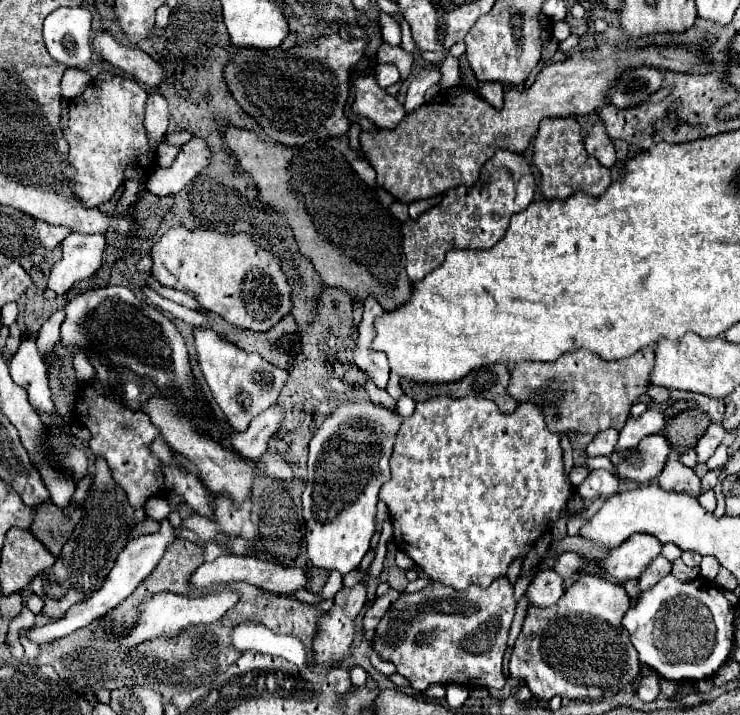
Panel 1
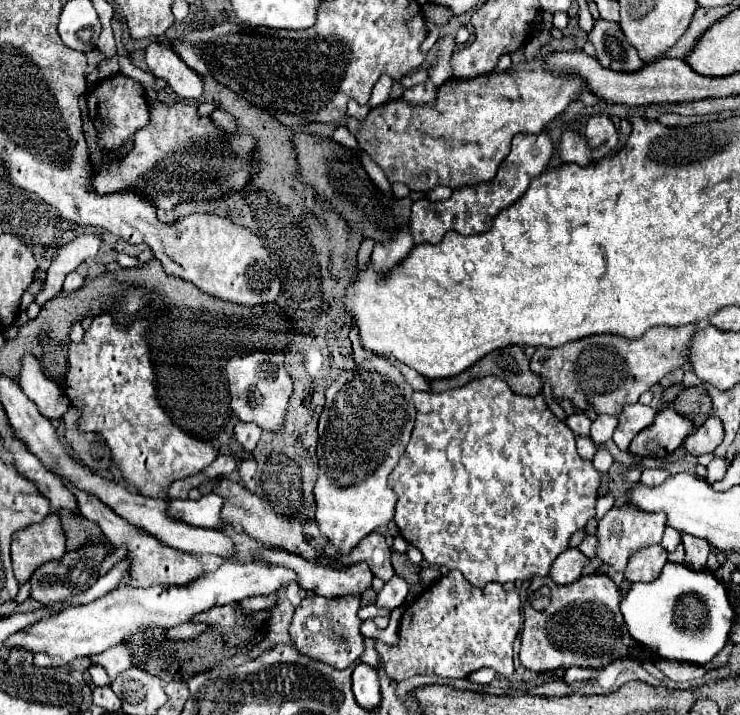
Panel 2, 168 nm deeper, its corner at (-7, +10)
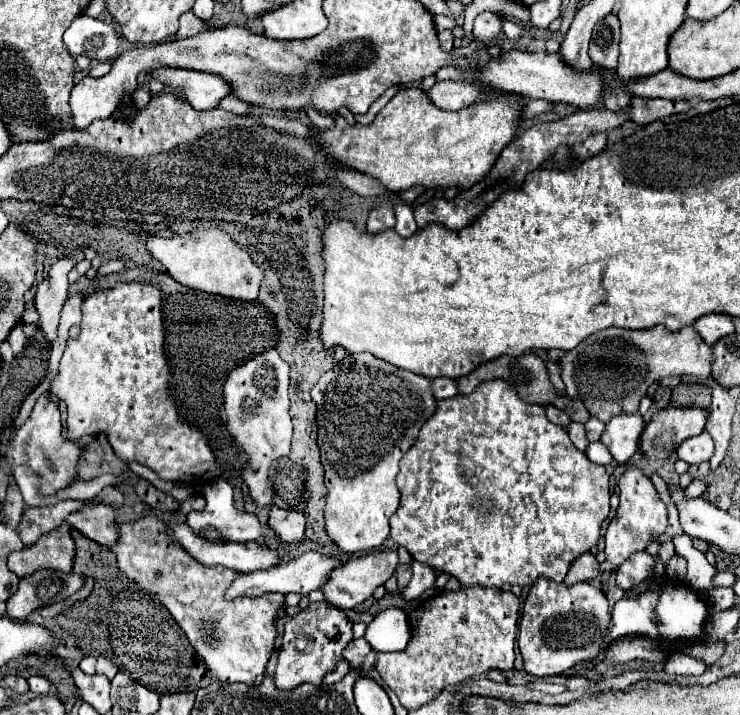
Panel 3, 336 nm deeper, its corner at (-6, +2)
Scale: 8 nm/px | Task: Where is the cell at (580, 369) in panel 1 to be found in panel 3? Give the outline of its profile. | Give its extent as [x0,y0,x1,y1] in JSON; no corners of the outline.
[549,326,713,422]

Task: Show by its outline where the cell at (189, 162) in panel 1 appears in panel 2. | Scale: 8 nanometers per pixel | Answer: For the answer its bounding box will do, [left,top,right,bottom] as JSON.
[210,110,236,133]

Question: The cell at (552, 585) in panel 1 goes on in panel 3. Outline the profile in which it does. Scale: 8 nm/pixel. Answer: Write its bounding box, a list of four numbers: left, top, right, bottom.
[565,552,599,584]

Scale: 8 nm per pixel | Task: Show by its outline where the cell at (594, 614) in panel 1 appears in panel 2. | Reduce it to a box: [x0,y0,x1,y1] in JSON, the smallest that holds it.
[518,574,634,672]

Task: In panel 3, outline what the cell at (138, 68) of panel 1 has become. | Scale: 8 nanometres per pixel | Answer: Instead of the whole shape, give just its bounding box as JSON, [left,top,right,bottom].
[157,70,231,110]

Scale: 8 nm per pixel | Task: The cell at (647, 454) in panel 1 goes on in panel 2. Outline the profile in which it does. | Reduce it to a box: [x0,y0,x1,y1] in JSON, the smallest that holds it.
[630,408,692,458]

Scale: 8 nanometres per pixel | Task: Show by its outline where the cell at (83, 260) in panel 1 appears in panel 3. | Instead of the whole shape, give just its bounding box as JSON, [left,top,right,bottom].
[35,258,73,342]

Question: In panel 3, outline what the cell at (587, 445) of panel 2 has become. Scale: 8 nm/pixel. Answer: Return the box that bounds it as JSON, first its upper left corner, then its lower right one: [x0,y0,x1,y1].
[567,422,589,452]

